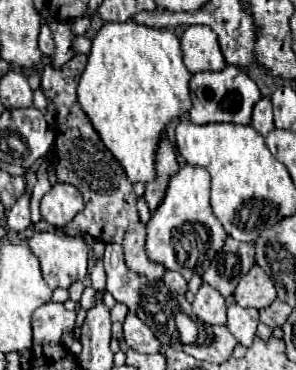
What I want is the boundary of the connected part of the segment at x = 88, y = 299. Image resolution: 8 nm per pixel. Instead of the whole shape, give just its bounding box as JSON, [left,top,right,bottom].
[80,282,96,310]

